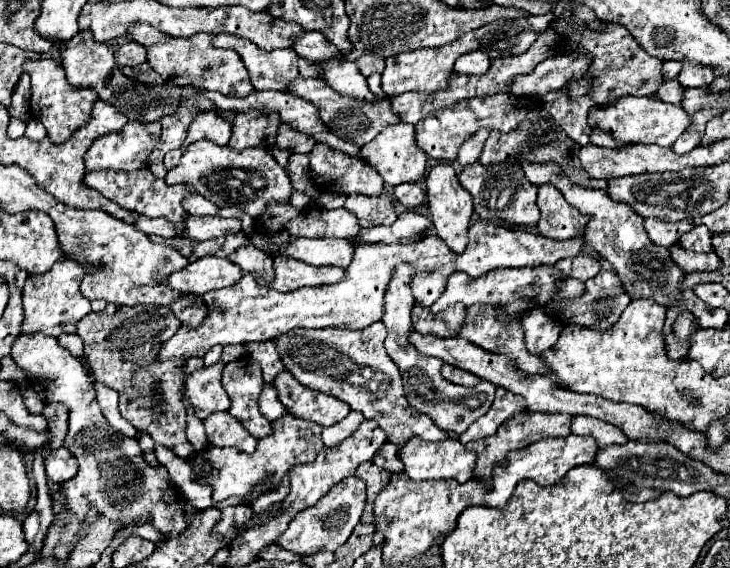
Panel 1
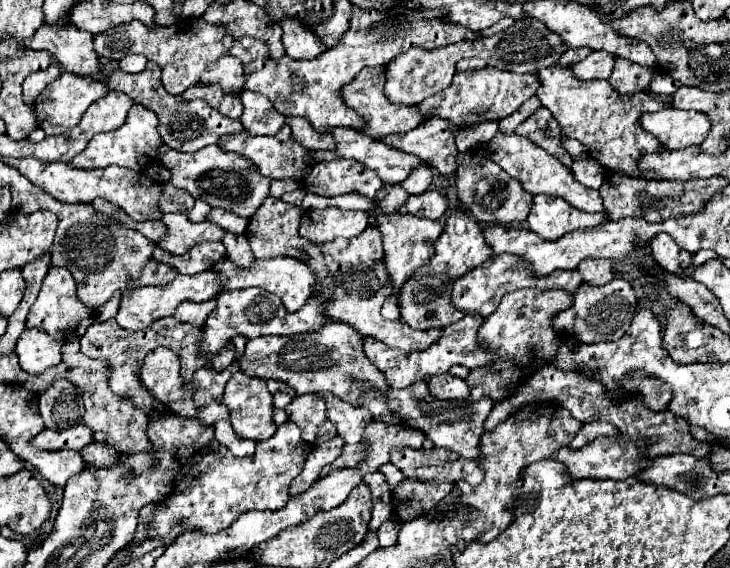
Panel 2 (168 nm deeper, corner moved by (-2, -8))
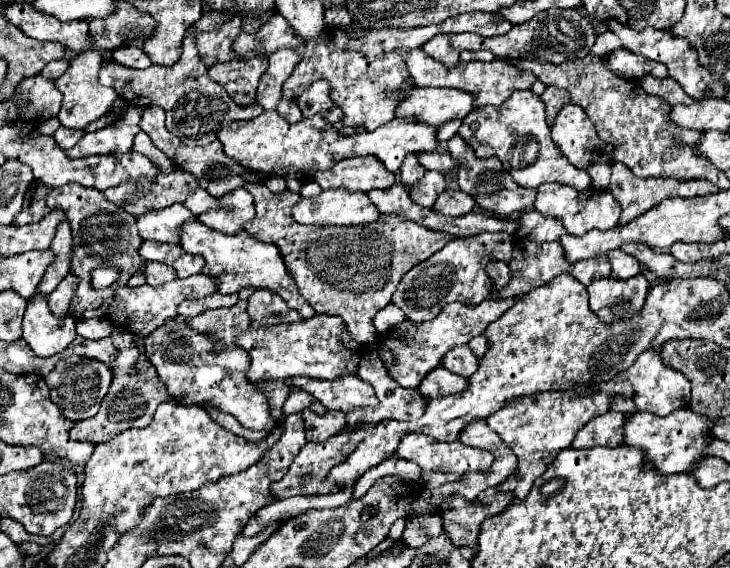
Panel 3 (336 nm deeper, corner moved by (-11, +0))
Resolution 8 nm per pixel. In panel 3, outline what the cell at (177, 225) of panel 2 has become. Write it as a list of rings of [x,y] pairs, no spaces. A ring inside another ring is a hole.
[[[176,203],[160,211],[150,211],[146,215],[140,215],[138,233],[142,239],[152,239],[160,243],[178,243],[184,221],[192,217],[194,215],[184,205]]]

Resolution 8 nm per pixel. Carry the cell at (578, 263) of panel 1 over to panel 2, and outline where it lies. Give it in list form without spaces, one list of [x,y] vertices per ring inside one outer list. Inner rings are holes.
[[[585,259],[579,263],[577,271],[589,285],[605,285],[613,279],[613,267],[609,259]]]

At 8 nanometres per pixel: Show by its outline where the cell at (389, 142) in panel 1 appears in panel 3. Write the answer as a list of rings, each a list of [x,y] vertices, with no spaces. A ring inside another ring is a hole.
[[[426,171],[426,175],[416,183],[412,185],[410,189],[410,197],[416,205],[422,205],[422,207],[432,207],[434,201],[438,199],[438,195],[446,189],[446,179],[442,173],[438,171]]]

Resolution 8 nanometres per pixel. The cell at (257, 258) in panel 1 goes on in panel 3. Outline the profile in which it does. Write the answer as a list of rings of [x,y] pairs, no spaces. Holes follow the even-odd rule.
[[[236,189],[218,199],[218,207],[202,213],[198,219],[222,233],[238,233],[254,217],[254,199],[246,189]]]

